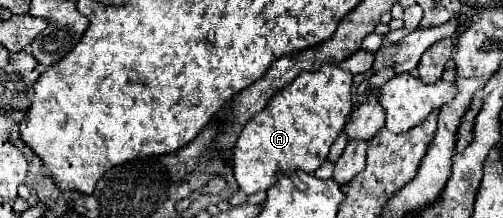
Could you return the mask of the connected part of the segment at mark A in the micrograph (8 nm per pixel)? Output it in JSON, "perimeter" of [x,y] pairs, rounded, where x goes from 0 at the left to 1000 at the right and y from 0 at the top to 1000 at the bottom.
{"perimeter":[[[638,298],[634,326],[622,326],[622,335],[606,326],[579,390],[571,390],[567,408],[555,408],[535,454],[535,482],[527,482],[527,500],[511,518],[511,537],[491,555],[491,573],[483,583],[471,638],[471,665],[463,683],[463,729],[467,729],[463,775],[467,775],[467,821],[475,839],[475,867],[499,894],[543,858],[551,839],[551,803],[571,803],[579,821],[590,821],[590,784],[622,794],[650,729],[654,674],[678,619],[682,573],[702,509],[698,381],[702,381],[702,344],[686,335],[686,317],[670,298]]]}

